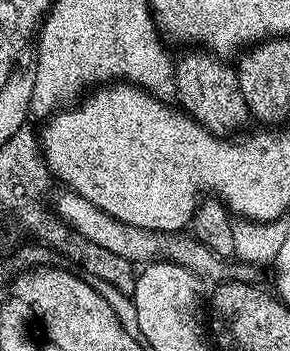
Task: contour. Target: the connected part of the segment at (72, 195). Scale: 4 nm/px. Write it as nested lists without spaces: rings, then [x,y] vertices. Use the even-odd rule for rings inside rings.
[[[69,188],[59,189],[59,194],[53,195],[54,206],[52,210],[65,225],[70,226],[84,240],[92,240],[92,244],[100,244],[100,248],[108,248],[108,252],[116,252],[116,256],[124,256],[124,260],[135,264],[169,264],[171,266],[183,266],[199,279],[211,278],[211,283],[218,284],[223,280],[236,282],[253,283],[257,274],[260,274],[259,267],[249,264],[237,264],[230,267],[229,261],[220,259],[213,254],[204,243],[199,242],[193,236],[187,236],[182,232],[171,232],[169,230],[149,230],[148,228],[136,228],[132,224],[124,224],[88,200],[80,196],[75,190]],[[187,236],[187,238],[185,238]]]

